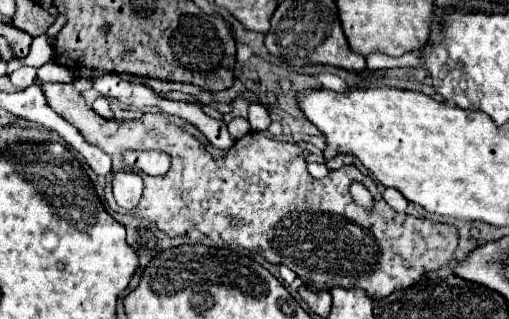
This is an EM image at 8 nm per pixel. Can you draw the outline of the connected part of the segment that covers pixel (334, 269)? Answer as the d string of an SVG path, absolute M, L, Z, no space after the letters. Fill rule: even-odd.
M41 84L47 106L51 106L61 118L73 124L81 136L107 152L113 160L113 172L129 170L123 162L125 150L163 150L171 154L171 170L161 176L149 176L141 170L137 172L143 178L143 196L137 204L139 214L149 218L163 230L167 236L177 238L185 234L191 226L201 226L203 234L217 230L225 242L235 242L251 252L265 256L271 264L289 266L305 284L311 284L315 290L331 290L333 286L343 288L363 288L371 298L389 296L395 290L413 286L429 270L445 266L457 248L457 228L453 224L441 224L427 218L415 218L409 214L399 214L387 206L377 184L363 176L355 166L343 166L329 172L323 180L315 180L307 172L307 162L303 150L293 142L277 142L259 132L249 132L243 136L235 148L231 148L223 158L215 160L195 136L179 128L175 122L169 122L165 114L143 114L139 118L101 118L95 110L87 108L83 96L73 88L73 84ZM361 182L373 196L373 208L365 210L357 206L351 198L349 186Z

